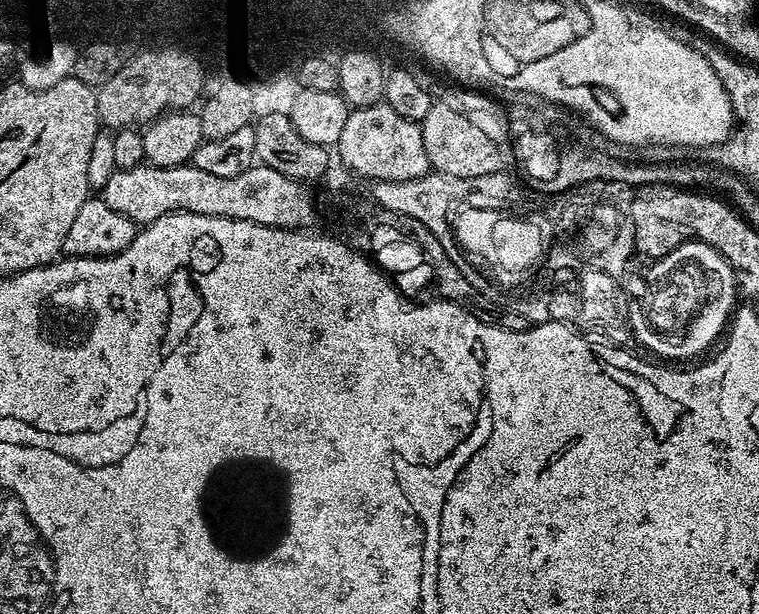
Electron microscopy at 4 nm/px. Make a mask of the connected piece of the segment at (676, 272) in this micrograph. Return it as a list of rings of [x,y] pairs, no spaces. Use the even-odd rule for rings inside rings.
[[[689,240],[668,251],[646,275],[644,293],[631,305],[630,326],[637,345],[665,356],[665,361],[676,362],[672,360],[688,360],[706,351],[716,335],[725,331],[737,303],[738,285],[731,266],[718,250],[701,240]]]

